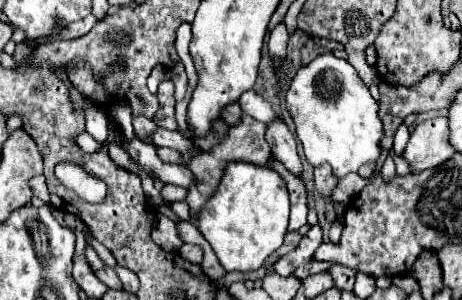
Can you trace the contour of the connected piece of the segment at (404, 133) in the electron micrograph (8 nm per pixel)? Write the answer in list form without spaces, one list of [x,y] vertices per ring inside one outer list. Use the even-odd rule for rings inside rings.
[[[402,122],[400,124],[400,128],[398,128],[398,132],[396,132],[396,136],[394,136],[394,152],[396,154],[402,154],[404,152],[404,146],[406,146],[406,142],[408,142],[408,126]]]

